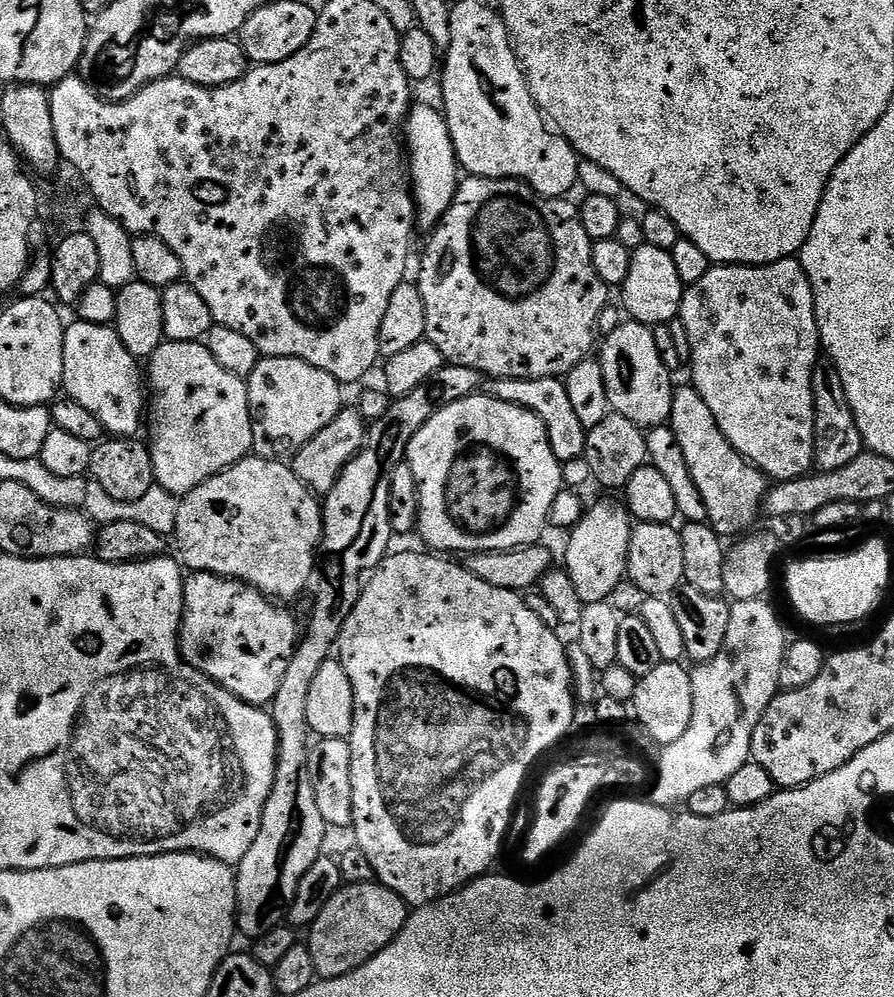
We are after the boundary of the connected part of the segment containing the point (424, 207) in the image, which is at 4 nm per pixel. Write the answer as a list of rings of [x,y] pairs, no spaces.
[[[413,103],[408,110],[408,118],[402,129],[406,141],[407,167],[410,169],[410,187],[416,205],[416,222],[422,229],[431,230],[448,213],[448,207],[456,196],[462,179],[462,169],[456,158],[454,142],[450,138],[448,124],[443,111],[428,104]]]

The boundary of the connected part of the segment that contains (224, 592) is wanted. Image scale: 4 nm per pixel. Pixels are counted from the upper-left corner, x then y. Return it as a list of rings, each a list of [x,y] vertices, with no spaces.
[[[192,572],[184,582],[184,614],[178,637],[183,663],[209,676],[242,702],[271,705],[298,643],[296,620],[284,608],[240,580]]]

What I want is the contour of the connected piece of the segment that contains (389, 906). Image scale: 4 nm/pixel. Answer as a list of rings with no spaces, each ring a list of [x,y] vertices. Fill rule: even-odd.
[[[379,882],[371,883],[341,887],[332,895],[330,902],[326,902],[322,914],[318,914],[311,928],[307,929],[306,943],[320,980],[344,976],[362,967],[367,960],[373,960],[408,921],[410,908],[404,899]]]

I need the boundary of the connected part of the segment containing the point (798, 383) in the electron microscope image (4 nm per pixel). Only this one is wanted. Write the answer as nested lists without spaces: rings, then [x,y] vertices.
[[[789,258],[773,264],[759,266],[725,264],[709,267],[706,278],[701,278],[700,281],[685,287],[678,318],[684,323],[686,338],[688,339],[688,352],[690,357],[692,356],[691,387],[696,388],[698,394],[702,394],[702,402],[706,402],[706,406],[710,406],[710,414],[714,414],[714,422],[718,422],[718,426],[730,442],[730,446],[734,446],[734,450],[738,450],[738,454],[743,456],[749,464],[753,464],[760,469],[769,481],[793,480],[799,476],[809,475],[814,468],[812,463],[812,443],[814,442],[812,375],[817,360],[821,359],[822,349],[818,326],[816,325],[816,315],[814,314],[814,294],[799,259]]]

